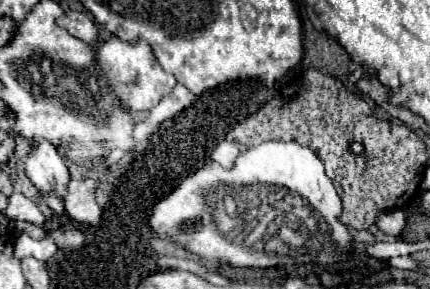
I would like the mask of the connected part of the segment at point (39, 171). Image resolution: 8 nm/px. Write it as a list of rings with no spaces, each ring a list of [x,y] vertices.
[[[43,140],[37,148],[33,148],[25,160],[25,170],[29,180],[35,184],[35,188],[49,196],[63,198],[67,194],[71,174],[63,162],[63,158],[57,154],[55,146]]]

